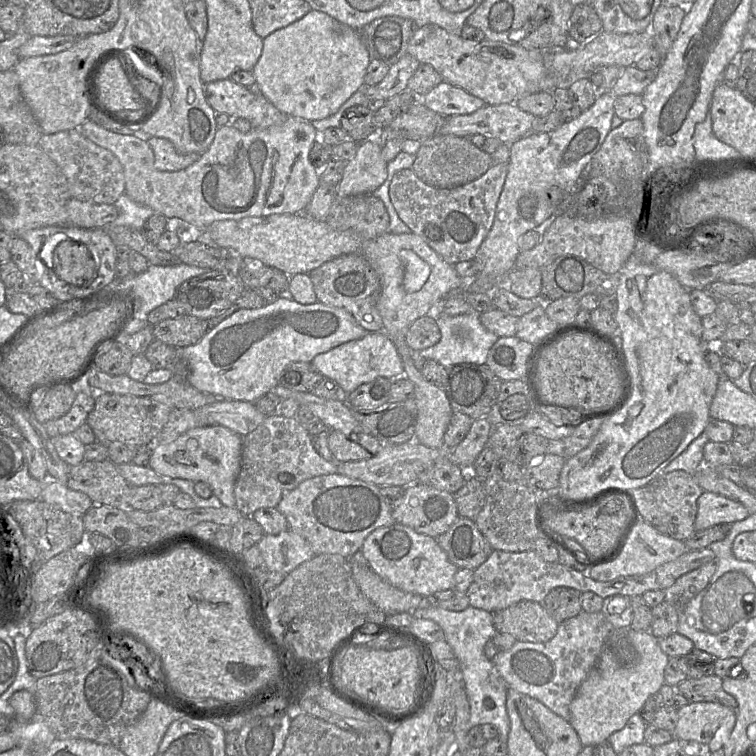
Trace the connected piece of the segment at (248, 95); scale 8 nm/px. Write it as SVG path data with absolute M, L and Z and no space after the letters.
M230 79L205 84L205 95L214 111L225 113L232 119L246 119L254 129L280 126L289 117L264 95L255 94Z

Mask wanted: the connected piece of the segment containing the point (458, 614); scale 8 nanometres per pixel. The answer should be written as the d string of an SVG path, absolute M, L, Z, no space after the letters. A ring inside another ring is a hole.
M420 606L415 610L408 610L414 618L429 619L437 623L445 634L445 641L451 646L460 666L460 678L464 683L470 705L470 717L468 727L492 724L497 728L498 737L507 743L510 721L507 713L506 699L507 686L497 671L495 665L484 654L486 643L497 633L493 624L493 614L491 612L469 606L463 611L451 611L438 606Z

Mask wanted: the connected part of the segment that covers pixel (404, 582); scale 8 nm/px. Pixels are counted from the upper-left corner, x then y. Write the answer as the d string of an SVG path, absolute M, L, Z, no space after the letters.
M401 523L375 529L364 540L361 552L378 576L404 592L432 598L440 591L454 589L458 568L450 562L436 538L418 533Z

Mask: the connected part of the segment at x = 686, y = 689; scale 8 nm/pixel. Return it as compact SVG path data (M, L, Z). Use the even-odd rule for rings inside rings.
M716 675L687 678L674 687L690 702L717 702L735 710L738 707L733 696L724 691L722 679Z

